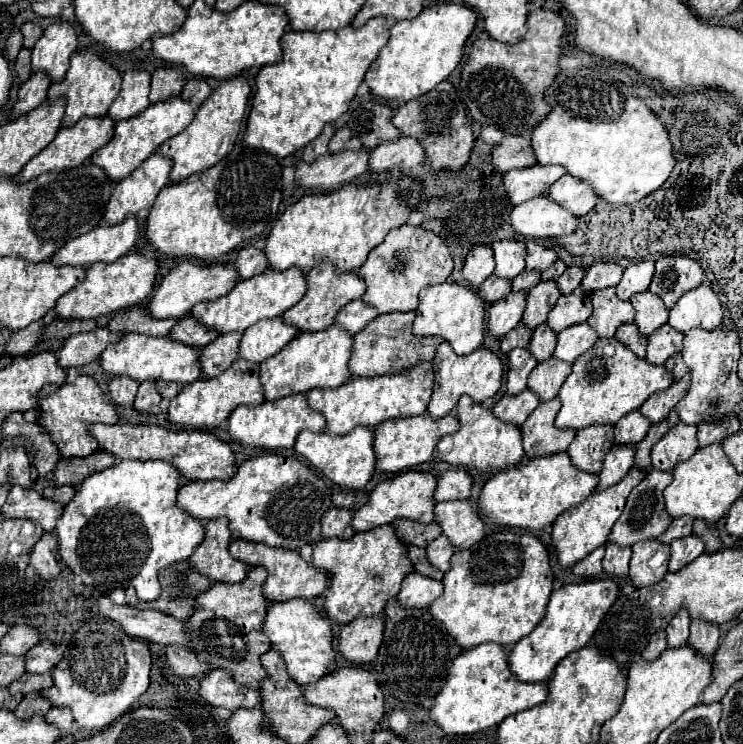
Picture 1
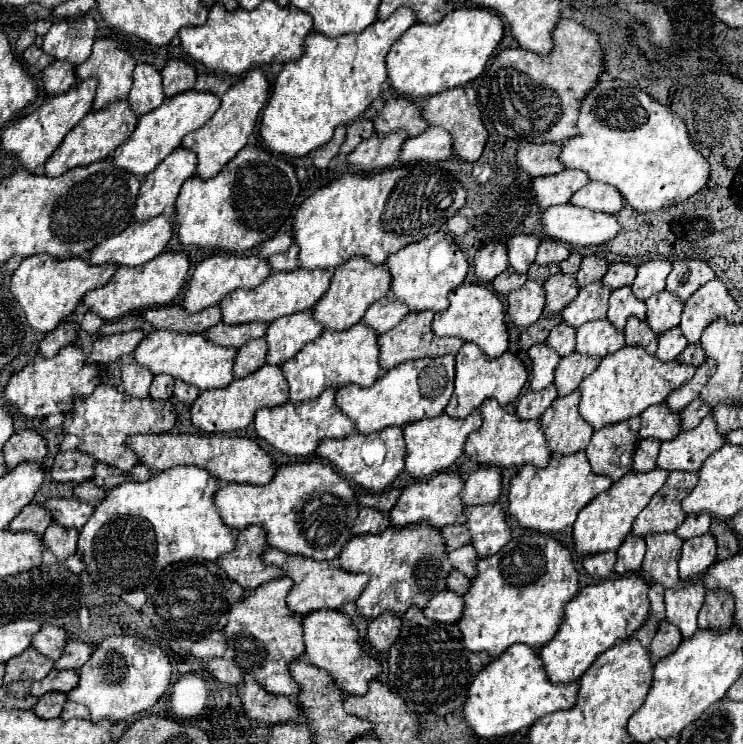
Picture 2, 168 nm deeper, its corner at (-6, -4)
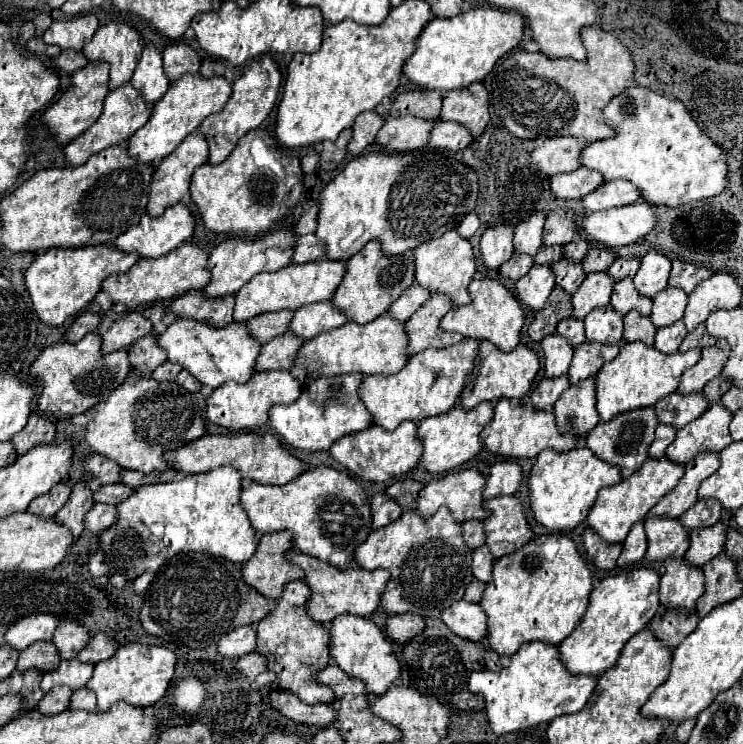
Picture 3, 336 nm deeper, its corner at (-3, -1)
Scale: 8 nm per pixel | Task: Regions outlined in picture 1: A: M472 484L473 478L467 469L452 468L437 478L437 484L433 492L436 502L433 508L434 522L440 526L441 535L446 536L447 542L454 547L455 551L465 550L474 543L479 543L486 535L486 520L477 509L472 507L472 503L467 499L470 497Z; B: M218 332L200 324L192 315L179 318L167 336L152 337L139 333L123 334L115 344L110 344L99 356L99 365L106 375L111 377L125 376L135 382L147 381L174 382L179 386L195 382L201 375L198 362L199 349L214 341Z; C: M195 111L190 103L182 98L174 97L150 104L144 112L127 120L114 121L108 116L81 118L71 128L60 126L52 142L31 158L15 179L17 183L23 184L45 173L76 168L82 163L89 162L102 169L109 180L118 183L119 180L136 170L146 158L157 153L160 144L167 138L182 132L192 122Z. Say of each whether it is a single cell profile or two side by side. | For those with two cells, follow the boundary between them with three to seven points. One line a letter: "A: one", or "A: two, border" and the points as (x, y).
A: two, border (466, 499), (451, 500), (436, 502)
B: two, border (166, 336), (173, 341), (195, 346), (198, 349)
C: two, border (115, 121), (113, 124), (113, 134), (109, 140), (96, 149), (88, 157), (88, 161)

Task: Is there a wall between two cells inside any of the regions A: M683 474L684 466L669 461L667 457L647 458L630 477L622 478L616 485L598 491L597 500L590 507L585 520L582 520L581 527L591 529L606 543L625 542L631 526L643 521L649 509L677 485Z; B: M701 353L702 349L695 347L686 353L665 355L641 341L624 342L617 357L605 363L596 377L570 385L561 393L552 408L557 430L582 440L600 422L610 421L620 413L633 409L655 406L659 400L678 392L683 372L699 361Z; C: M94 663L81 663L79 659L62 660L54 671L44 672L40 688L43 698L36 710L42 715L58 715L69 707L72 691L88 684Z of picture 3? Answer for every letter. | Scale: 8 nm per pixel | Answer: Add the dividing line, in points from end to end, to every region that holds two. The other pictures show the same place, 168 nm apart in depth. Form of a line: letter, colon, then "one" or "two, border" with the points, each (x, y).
A: one
B: two, border (594, 378), (595, 407), (600, 421)
C: two, border (72, 690), (65, 685), (55, 685), (44, 694)

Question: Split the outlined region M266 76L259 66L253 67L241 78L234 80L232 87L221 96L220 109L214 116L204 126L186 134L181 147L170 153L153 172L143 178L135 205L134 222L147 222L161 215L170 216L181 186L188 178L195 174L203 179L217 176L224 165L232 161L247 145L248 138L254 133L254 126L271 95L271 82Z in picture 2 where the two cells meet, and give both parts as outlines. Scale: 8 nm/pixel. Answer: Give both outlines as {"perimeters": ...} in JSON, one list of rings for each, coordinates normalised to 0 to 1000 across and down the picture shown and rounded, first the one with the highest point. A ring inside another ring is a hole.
{"perimeters":[[[[341,90],[334,94],[324,105],[315,108],[312,117],[297,129],[296,147],[291,149],[288,156],[275,167],[275,169],[265,172],[258,177],[254,177],[248,183],[244,198],[260,202],[266,212],[265,233],[268,239],[279,241],[292,237],[296,228],[300,227],[301,222],[312,216],[318,207],[328,199],[334,192],[334,185],[342,179],[342,169],[351,157],[354,145],[357,145],[362,130],[365,128],[365,110],[358,105],[358,99],[353,95],[351,90]]],[[[241,198],[221,212],[210,227],[198,234],[190,243],[187,266],[183,270],[180,282],[180,298],[190,300],[211,293],[217,289],[227,289],[234,282],[234,272],[240,267],[245,247],[265,233],[266,212],[260,202]]]]}

